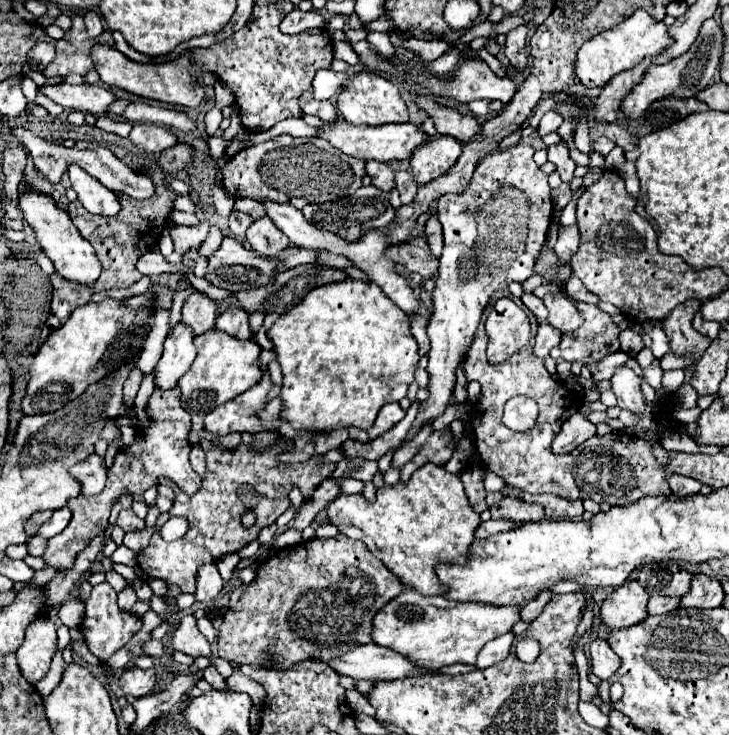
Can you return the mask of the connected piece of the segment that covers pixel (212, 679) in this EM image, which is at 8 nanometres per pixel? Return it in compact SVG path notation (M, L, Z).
M209 664L209 666L203 670L203 678L211 684L211 688L215 688L215 690L227 690L225 678L217 672L217 668L215 668L213 664Z

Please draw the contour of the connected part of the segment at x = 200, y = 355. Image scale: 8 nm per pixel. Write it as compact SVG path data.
M209 330L209 334L201 334L195 338L195 346L197 358L193 366L177 380L177 386L181 388L181 402L191 414L207 416L213 408L247 392L261 380L261 348L257 342L237 340L221 334L221 330Z

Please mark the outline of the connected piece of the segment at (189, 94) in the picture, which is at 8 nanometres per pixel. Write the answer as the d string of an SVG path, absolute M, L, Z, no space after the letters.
M95 44L91 48L91 60L95 64L95 70L101 82L105 82L107 86L119 86L137 96L145 96L145 98L153 98L153 100L161 100L169 104L179 104L187 108L197 108L199 102L203 100L203 88L197 82L197 78L189 74L191 60L185 56L179 56L169 62L159 62L159 64L139 64L139 62L125 58L125 54L121 54L117 48Z

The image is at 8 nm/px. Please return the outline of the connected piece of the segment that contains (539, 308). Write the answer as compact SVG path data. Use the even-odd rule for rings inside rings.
M523 292L523 296L521 296L521 300L523 300L523 304L537 316L537 320L539 322L543 322L545 318L547 318L547 310L545 310L545 304L543 304L543 300L541 298L537 298L533 292Z

